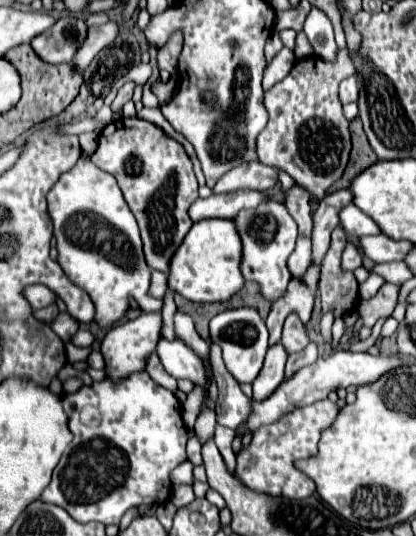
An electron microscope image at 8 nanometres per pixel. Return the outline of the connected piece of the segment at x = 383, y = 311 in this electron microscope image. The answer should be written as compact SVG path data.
M384 284L374 298L362 300L356 310L364 318L364 326L374 328L374 324L380 318L392 316L392 310L394 310L394 306L398 302L398 296L400 296L400 286L396 286L396 284Z

